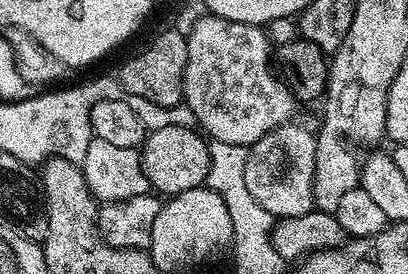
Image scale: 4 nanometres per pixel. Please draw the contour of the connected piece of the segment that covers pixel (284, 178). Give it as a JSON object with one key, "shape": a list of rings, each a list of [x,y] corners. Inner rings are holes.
{"shape":[[[302,125],[276,127],[264,139],[249,146],[244,163],[244,184],[264,211],[274,218],[304,215],[314,209],[314,172],[318,138]]]}

